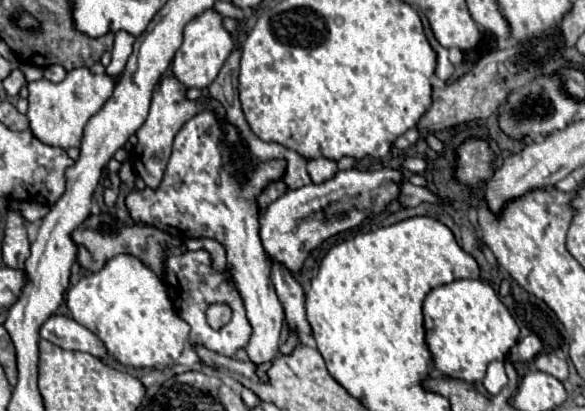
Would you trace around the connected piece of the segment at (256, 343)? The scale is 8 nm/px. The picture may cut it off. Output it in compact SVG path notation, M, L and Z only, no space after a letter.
M203 110L191 118L175 136L173 152L161 186L157 190L133 190L125 202L131 218L137 222L155 226L179 240L213 238L223 244L229 272L237 292L241 294L243 306L247 310L247 320L253 328L251 340L247 344L247 354L249 360L257 364L259 376L265 380L265 370L269 368L273 356L279 352L277 342L285 312L269 276L271 262L259 238L259 210L255 198L267 182L283 176L285 160L269 160L257 164L255 170L249 170L247 184L239 184L235 180L239 168L227 164L231 156L233 148L223 142L223 132L217 118L209 110Z

